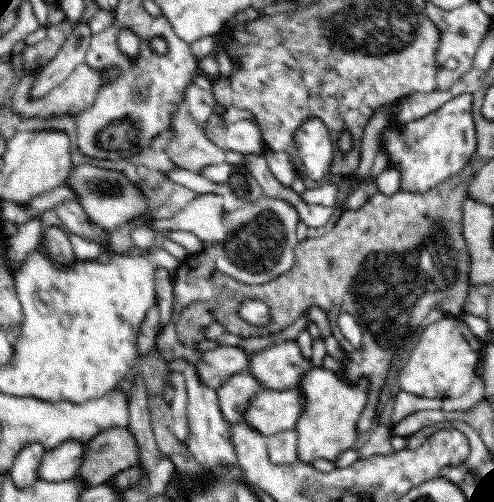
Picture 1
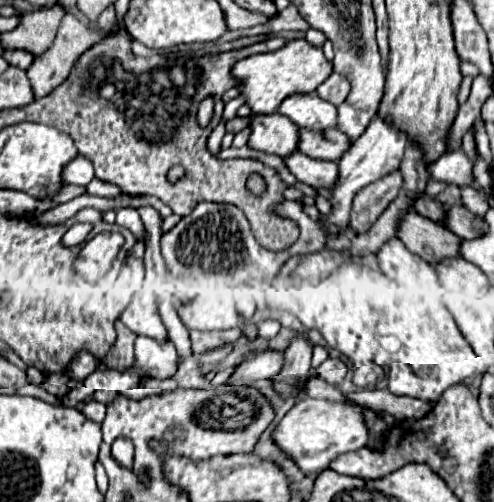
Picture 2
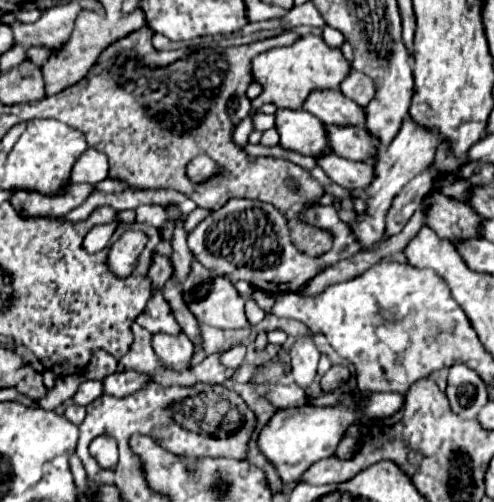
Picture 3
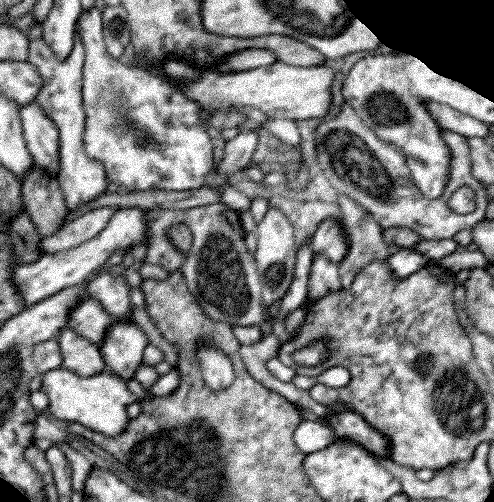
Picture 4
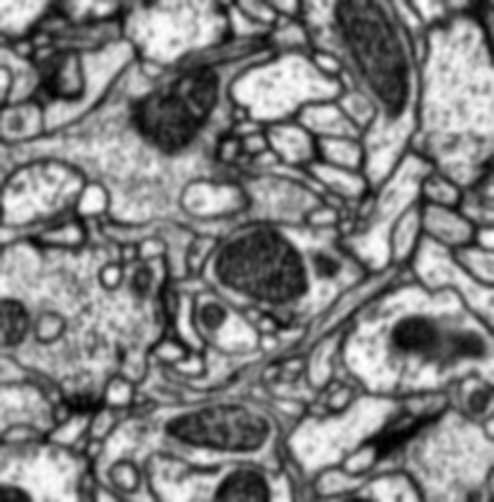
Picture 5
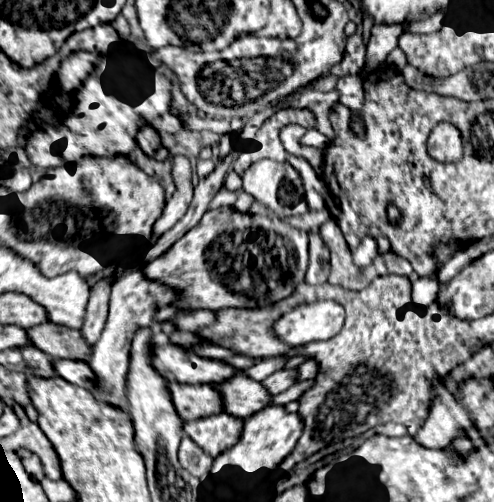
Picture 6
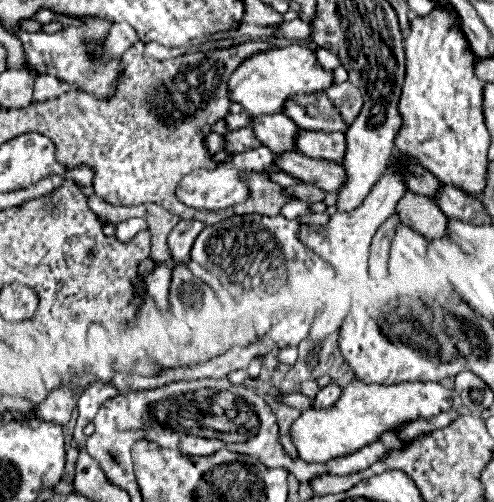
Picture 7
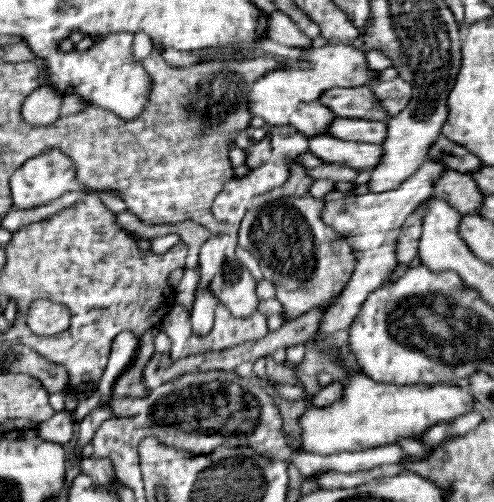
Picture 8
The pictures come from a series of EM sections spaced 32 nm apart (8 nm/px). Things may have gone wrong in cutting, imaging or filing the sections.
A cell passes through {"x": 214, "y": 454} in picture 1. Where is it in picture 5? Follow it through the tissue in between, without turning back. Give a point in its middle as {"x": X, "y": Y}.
{"x": 372, "y": 243}

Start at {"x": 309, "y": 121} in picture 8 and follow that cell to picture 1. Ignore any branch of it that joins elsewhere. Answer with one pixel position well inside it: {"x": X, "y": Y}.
{"x": 284, "y": 364}

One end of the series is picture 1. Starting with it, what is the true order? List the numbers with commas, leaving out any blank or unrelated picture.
1, 2, 3, 4, 5, 6, 7, 8

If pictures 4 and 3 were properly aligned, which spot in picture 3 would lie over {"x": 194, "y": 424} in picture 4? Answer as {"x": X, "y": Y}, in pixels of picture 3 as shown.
{"x": 193, "y": 123}

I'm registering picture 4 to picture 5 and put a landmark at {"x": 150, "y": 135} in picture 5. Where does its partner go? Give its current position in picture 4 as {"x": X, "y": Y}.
{"x": 214, "y": 461}

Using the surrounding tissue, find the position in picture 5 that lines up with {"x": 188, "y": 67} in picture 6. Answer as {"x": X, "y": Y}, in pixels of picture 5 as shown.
{"x": 267, "y": 451}

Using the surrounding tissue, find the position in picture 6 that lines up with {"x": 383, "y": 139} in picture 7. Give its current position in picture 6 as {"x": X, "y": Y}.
{"x": 143, "y": 418}

